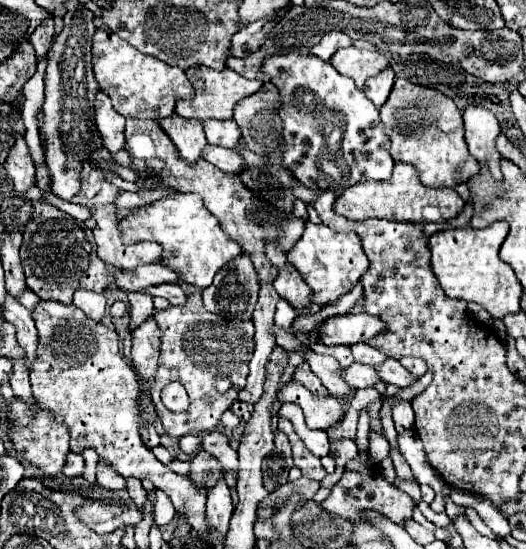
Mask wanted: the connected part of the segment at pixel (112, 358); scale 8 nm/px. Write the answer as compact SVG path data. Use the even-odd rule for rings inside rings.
M39 301L31 317L39 331L37 361L29 367L33 397L43 409L49 409L57 421L67 425L71 433L71 451L81 453L85 447L91 447L103 461L109 461L119 475L151 479L157 489L163 489L171 497L175 509L185 515L193 529L203 533L207 529L205 495L201 495L187 477L173 473L157 461L139 437L139 381L121 355L117 331L87 319L75 305L55 301ZM81 437L85 437L85 445L77 443Z

